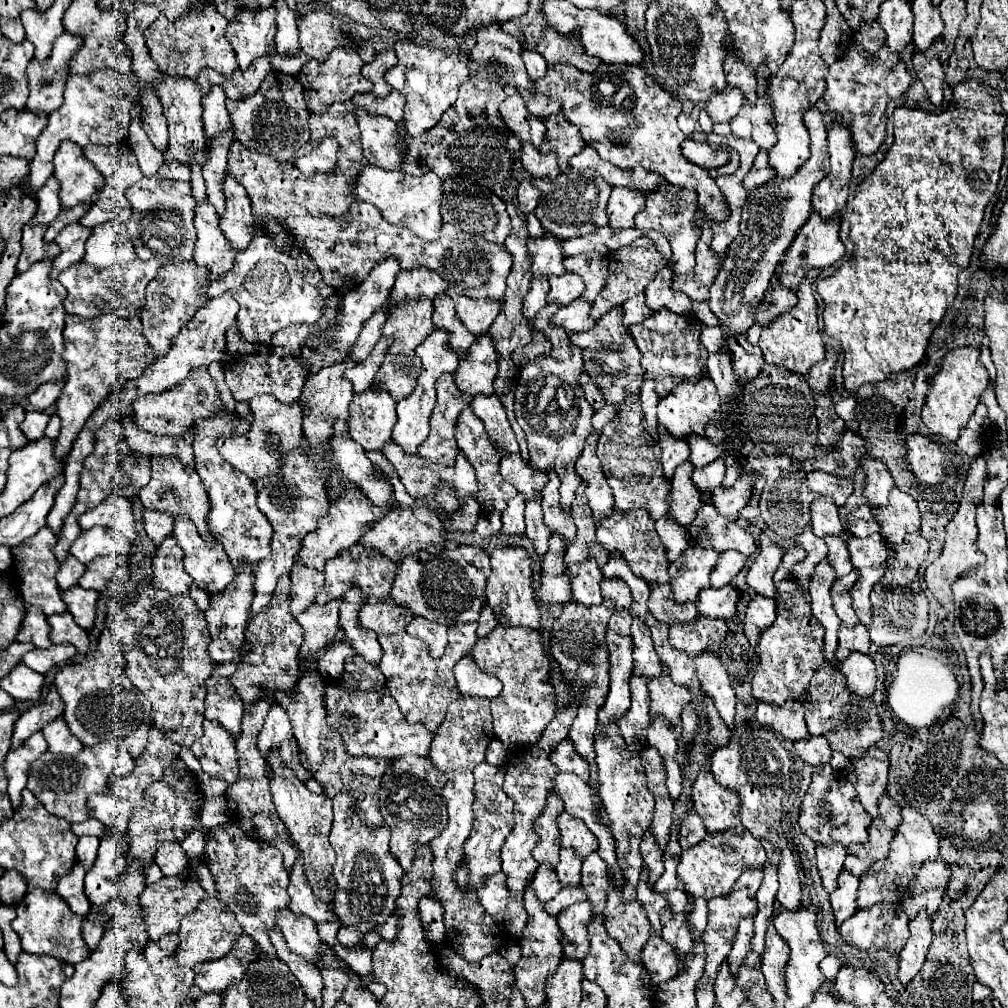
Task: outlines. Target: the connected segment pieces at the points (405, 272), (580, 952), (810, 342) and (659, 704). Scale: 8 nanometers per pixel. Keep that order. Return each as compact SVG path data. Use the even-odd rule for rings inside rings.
M425 267L401 269L397 273L397 279L391 291L391 301L407 301L413 297L433 299L437 291L445 291L445 289L447 289L447 281L441 279L435 271L429 271Z
M583 901L575 903L567 909L563 909L557 917L559 927L563 931L563 953L575 955L575 959L583 959L585 953L589 953L589 935L587 935L587 923L593 921L593 905Z
M811 277L803 279L797 291L799 297L797 307L789 315L777 319L773 327L765 327L761 335L761 349L765 355L765 363L777 363L781 367L789 367L789 371L797 371L799 375L807 373L817 361L823 361L825 355L823 339L819 335L819 325L817 325L817 301L813 297L811 283L813 283Z
M665 667L659 677L649 679L647 683L651 697L651 717L665 717L671 727L681 725L681 707L691 701L691 689L685 685L677 685L669 677L669 669Z

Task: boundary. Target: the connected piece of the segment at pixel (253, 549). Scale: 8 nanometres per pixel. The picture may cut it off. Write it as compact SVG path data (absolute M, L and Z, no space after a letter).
M213 361L207 369L217 383L217 395L219 395L221 403L225 405L225 413L213 415L209 419L197 419L197 423L193 423L193 429L195 429L195 435L193 435L195 469L197 469L199 477L203 479L207 493L209 493L209 501L211 501L211 509L207 515L209 533L223 545L231 563L237 563L239 559L257 563L259 559L265 559L265 555L269 555L269 543L271 543L273 529L271 529L269 521L265 519L265 515L257 509L257 503L255 503L257 493L255 493L253 481L247 475L243 475L239 469L235 469L229 461L225 461L217 449L217 441L221 437L245 435L251 425L237 417L235 401L229 395L229 387L225 387L221 363Z

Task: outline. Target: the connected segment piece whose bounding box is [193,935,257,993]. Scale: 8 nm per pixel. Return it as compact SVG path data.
M241 935L233 943L229 955L193 967L195 985L201 987L201 991L205 993L209 991L223 993L229 983L237 983L245 975L245 969L253 959L257 959L257 947L253 939L249 939L249 935Z

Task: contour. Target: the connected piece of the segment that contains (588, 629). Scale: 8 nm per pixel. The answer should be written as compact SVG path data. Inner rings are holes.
M605 599L597 607L587 607L583 603L567 603L563 607L561 617L555 621L551 629L551 657L561 665L561 671L565 673L565 679L569 679L573 687L573 697L581 701L579 707L573 707L577 717L569 731L569 739L573 741L579 755L583 755L591 765L591 777L597 773L597 767L593 767L595 749L593 749L593 733L597 727L597 711L605 703L605 695L609 693L609 651L605 643L605 629L609 623L609 617L613 615L613 603L611 599Z

